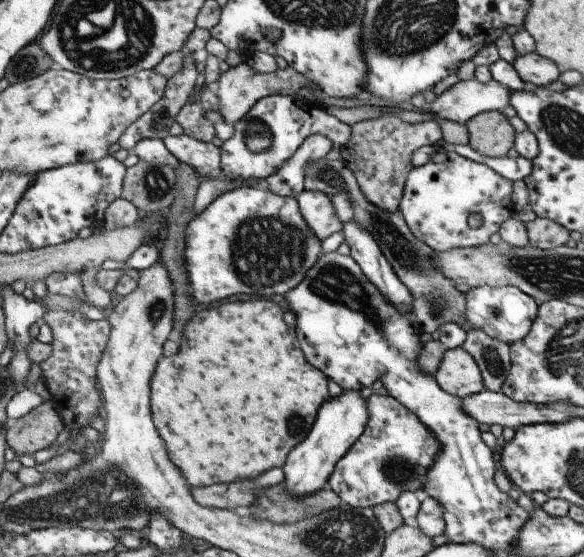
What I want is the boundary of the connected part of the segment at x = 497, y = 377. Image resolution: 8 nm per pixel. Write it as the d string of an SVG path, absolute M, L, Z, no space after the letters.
M471 329L462 346L475 357L485 388L497 393L509 370L509 345L487 336L481 329Z

